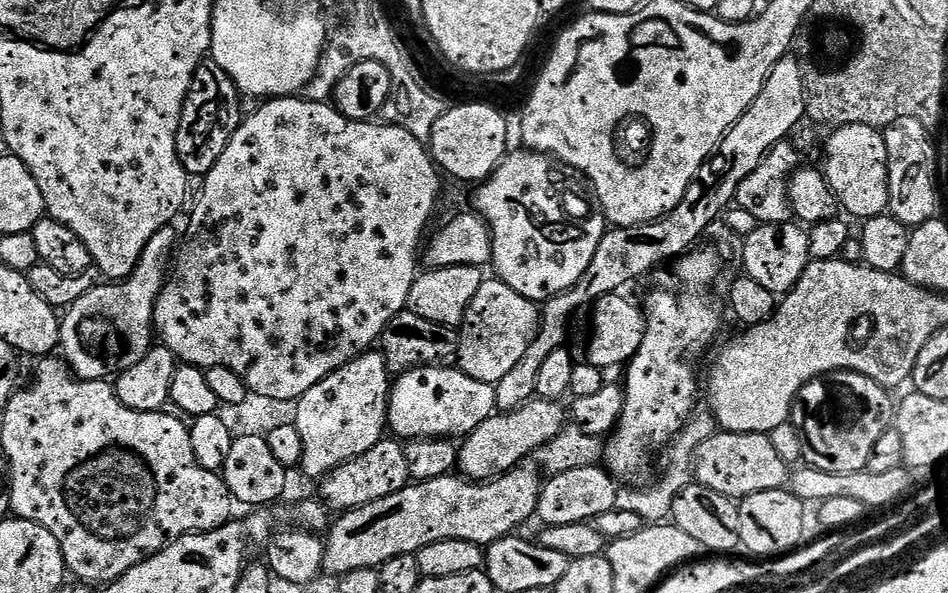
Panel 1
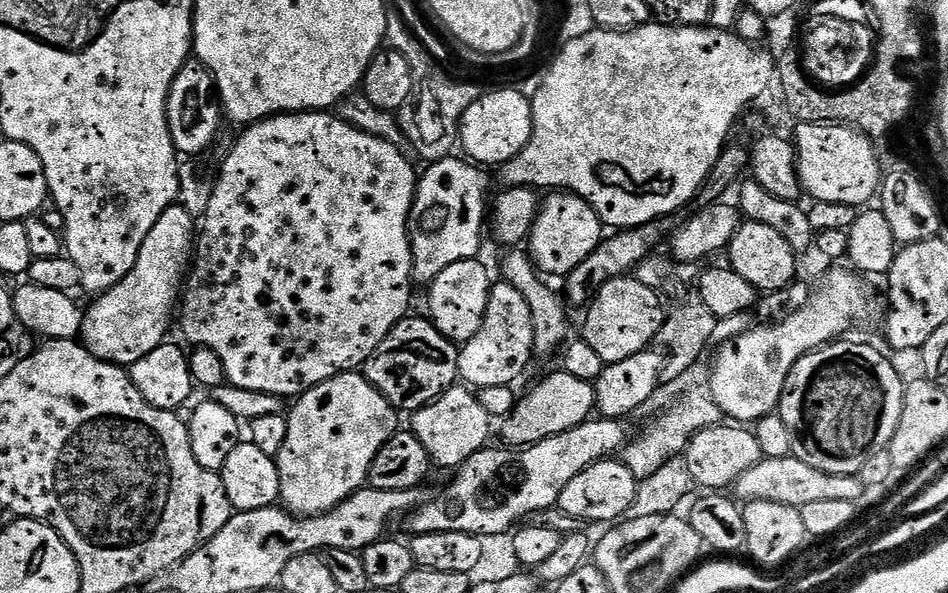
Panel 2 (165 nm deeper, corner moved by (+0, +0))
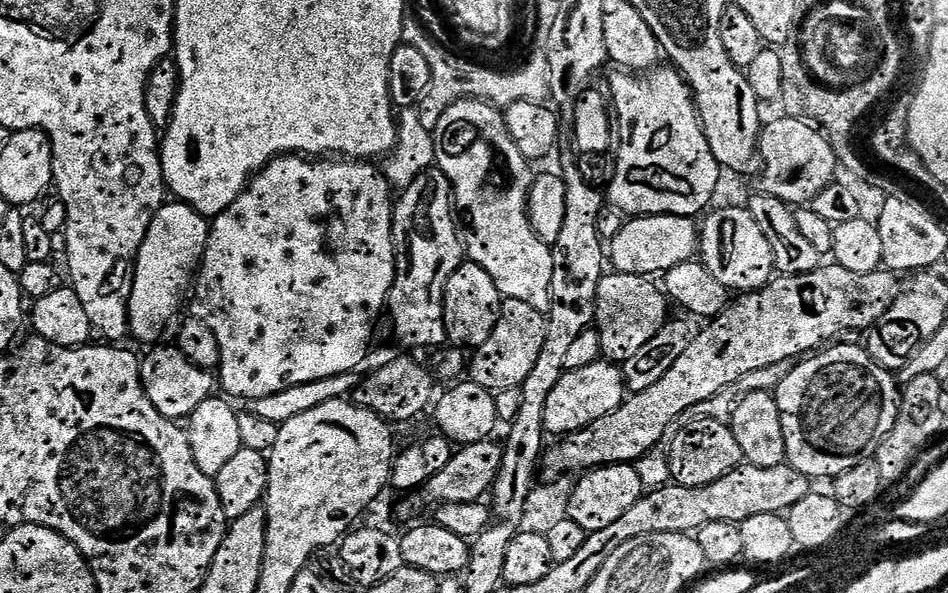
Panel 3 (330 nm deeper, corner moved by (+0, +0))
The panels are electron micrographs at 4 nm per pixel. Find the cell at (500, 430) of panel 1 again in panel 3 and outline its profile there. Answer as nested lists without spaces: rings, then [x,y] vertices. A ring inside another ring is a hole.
[[[597,362],[565,371],[558,386],[550,390],[550,398],[546,398],[545,433],[552,435],[553,432],[553,437],[563,438],[570,432],[582,430],[590,426],[590,422],[598,422],[598,418],[618,410],[625,398],[624,374],[615,363]]]

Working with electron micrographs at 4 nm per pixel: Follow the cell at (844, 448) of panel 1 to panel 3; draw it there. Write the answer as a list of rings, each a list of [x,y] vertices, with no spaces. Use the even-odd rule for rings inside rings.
[[[844,342],[833,343],[801,359],[796,368],[774,389],[778,410],[782,414],[787,463],[809,478],[835,478],[850,470],[850,466],[858,466],[858,462],[873,459],[886,434],[894,430],[894,422],[898,418],[902,388],[897,377],[867,347],[840,343]]]

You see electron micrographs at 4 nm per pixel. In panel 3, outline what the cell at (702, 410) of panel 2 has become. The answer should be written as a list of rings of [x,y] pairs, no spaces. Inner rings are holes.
[[[783,359],[782,362],[776,362],[772,366],[763,367],[762,370],[750,371],[743,377],[738,378],[736,383],[724,387],[722,391],[714,396],[714,398],[707,399],[706,402],[696,403],[694,406],[688,407],[686,411],[680,414],[678,418],[667,427],[667,430],[665,430],[663,434],[663,438],[660,439],[660,443],[653,446],[652,451],[647,452],[642,459],[635,461],[634,467],[636,473],[638,474],[638,478],[642,478],[645,489],[663,488],[665,484],[669,483],[670,473],[668,470],[667,447],[671,445],[674,438],[678,436],[679,430],[684,430],[686,426],[690,426],[692,422],[700,419],[710,419],[731,425],[734,410],[747,395],[756,392],[773,391],[785,380],[787,374],[790,374],[792,369],[796,368],[797,363],[797,359]]]

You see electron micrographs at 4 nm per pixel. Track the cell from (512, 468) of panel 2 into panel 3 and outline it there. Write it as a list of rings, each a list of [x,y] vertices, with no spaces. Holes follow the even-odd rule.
[[[824,262],[806,274],[777,275],[756,292],[737,295],[719,316],[709,319],[705,323],[708,325],[693,335],[682,358],[678,358],[678,362],[674,362],[674,366],[670,366],[670,370],[666,370],[666,374],[654,382],[654,386],[646,386],[646,390],[631,393],[620,403],[618,410],[598,418],[598,422],[590,422],[590,426],[582,430],[557,439],[556,445],[553,448],[551,445],[543,453],[543,479],[549,482],[568,473],[580,474],[585,470],[602,468],[606,464],[632,464],[642,459],[647,452],[652,451],[653,446],[660,443],[667,427],[688,407],[714,398],[724,387],[736,383],[738,378],[750,371],[762,370],[783,359],[807,357],[823,349],[829,342],[843,337],[840,336],[843,332],[856,332],[871,324],[872,327],[879,325],[880,319],[888,313],[888,307],[901,291],[902,284],[896,280],[899,280],[897,273],[887,270],[857,274],[855,270],[846,270],[846,266],[841,264]]]

